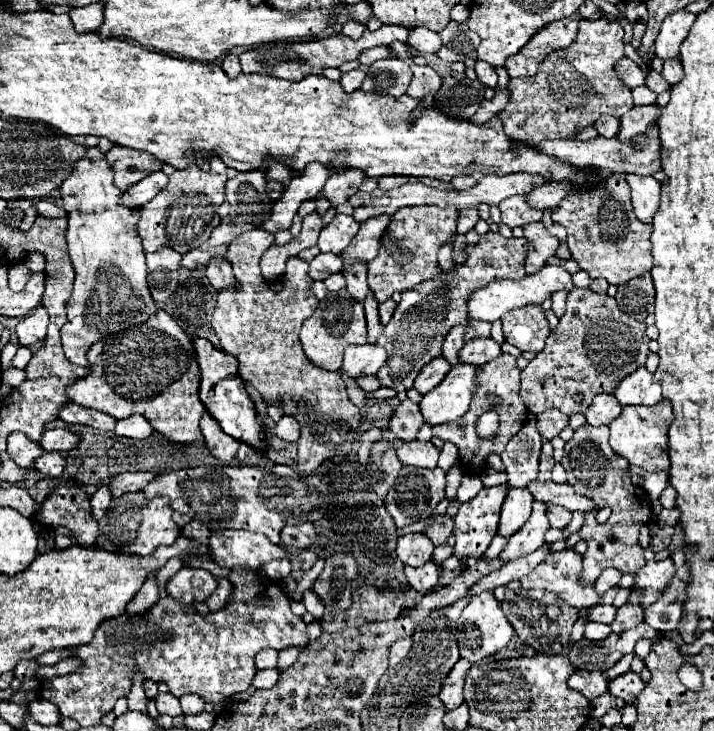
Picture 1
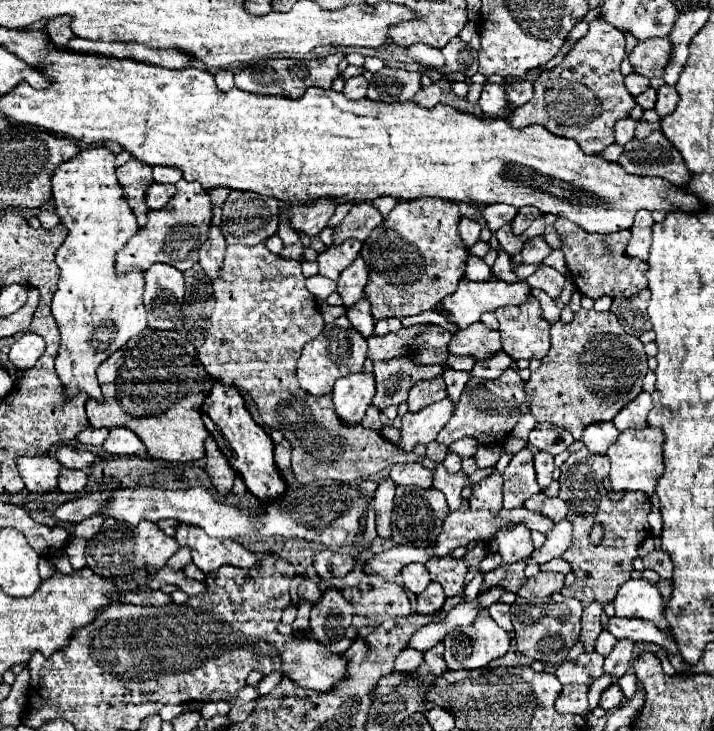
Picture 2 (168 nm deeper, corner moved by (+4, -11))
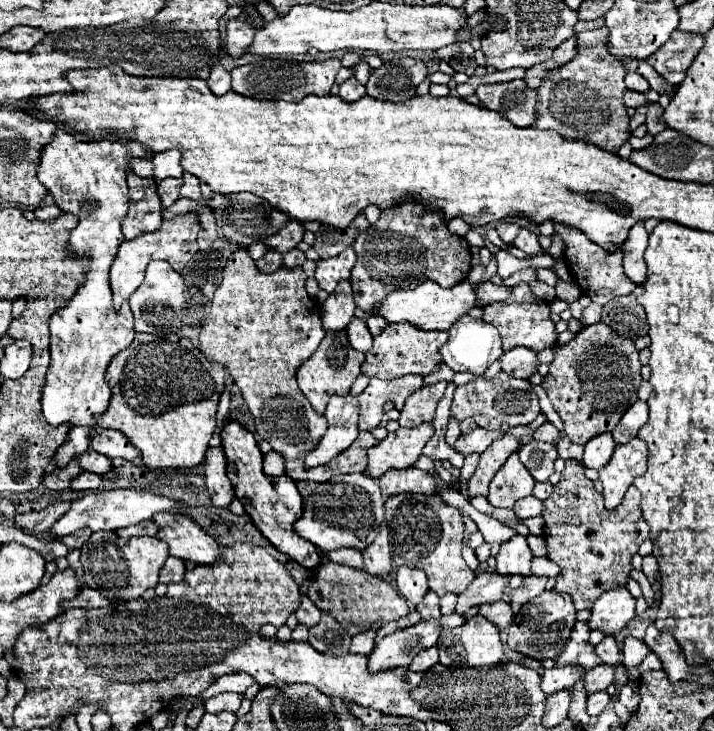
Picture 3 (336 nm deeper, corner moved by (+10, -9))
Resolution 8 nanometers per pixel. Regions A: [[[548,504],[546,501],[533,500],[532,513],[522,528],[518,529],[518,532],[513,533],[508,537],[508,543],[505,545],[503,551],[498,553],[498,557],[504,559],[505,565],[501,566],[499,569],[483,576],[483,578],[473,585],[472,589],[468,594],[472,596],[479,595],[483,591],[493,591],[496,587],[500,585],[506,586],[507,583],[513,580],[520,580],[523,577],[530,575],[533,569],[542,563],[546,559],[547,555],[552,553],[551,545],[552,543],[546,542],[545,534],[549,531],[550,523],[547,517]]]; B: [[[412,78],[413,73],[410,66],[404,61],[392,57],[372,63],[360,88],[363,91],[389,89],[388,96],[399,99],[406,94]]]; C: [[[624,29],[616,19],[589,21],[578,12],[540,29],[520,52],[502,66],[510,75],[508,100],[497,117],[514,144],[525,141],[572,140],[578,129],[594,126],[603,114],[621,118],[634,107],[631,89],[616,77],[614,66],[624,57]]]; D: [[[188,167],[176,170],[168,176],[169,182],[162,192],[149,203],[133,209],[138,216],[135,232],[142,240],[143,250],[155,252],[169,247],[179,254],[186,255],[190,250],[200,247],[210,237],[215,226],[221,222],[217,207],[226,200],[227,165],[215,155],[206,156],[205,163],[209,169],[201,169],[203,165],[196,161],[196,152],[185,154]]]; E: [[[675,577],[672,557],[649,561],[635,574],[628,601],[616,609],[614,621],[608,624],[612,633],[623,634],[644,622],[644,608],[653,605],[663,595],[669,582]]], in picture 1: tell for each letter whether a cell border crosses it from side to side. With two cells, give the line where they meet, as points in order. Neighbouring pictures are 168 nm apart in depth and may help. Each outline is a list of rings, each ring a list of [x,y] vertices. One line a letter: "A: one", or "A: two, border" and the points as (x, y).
A: two, border (545, 542), (533, 551), (506, 562)
B: one
C: two, border (581, 17), (575, 37), (567, 46), (553, 50), (539, 64), (535, 74), (510, 78)
D: one
E: two, border (632, 588), (637, 588), (642, 593), (639, 603), (644, 607)

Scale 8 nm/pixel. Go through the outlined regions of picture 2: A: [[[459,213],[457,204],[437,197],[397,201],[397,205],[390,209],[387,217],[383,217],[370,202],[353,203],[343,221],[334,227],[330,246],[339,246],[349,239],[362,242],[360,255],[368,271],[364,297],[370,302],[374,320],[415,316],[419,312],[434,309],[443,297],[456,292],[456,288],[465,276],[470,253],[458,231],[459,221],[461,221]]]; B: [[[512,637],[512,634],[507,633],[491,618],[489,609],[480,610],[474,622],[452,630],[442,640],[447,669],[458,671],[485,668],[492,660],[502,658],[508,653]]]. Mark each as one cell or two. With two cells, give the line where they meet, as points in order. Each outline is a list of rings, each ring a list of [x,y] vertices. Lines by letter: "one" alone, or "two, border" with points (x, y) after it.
A: two, border (384, 217), (372, 230), (362, 243)
B: one

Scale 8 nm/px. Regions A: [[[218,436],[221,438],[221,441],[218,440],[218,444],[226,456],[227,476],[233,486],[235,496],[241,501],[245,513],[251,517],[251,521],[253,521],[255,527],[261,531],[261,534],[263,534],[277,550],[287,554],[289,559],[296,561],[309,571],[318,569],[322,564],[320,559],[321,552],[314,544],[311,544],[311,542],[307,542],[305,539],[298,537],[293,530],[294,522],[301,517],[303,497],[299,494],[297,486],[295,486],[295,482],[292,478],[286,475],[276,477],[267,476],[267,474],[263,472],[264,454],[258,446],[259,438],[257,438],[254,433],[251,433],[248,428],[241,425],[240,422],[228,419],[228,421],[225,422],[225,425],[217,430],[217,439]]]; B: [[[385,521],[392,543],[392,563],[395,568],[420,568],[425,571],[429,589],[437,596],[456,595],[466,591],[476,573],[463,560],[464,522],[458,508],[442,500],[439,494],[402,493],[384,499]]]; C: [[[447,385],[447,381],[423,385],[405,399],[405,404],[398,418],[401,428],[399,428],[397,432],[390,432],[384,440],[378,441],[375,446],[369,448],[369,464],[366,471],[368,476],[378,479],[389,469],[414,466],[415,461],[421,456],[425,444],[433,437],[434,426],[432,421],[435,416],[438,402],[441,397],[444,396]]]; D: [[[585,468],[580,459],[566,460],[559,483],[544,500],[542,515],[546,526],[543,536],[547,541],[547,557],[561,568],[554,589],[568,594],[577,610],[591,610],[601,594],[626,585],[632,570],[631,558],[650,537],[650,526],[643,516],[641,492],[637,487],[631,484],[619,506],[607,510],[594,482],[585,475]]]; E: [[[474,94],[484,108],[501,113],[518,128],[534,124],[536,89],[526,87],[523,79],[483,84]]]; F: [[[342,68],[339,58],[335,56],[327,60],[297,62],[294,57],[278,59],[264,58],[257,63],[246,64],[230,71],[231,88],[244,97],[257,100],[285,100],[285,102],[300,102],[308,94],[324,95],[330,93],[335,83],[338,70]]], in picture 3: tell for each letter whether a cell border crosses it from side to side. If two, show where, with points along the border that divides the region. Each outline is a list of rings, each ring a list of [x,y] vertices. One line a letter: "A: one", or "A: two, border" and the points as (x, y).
A: one
B: one
C: two, border (431, 421), (425, 420), (413, 427), (401, 427)
D: one
E: one
F: one

